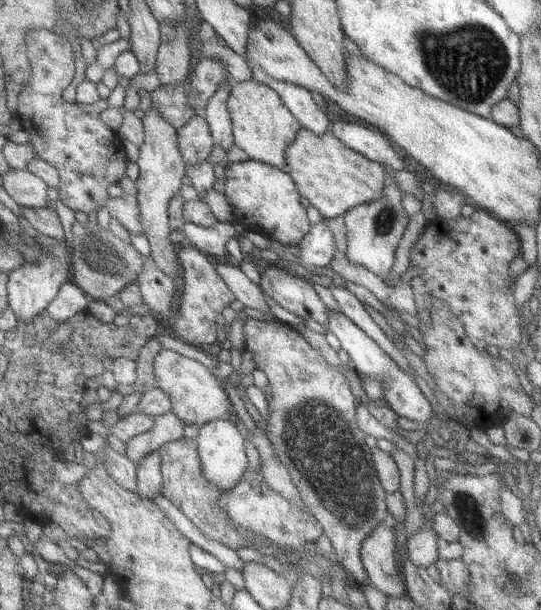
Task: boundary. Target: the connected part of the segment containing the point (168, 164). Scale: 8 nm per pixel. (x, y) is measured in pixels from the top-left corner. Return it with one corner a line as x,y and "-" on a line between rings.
153,101
149,111
141,115
141,120
145,125
145,140
140,146
136,184
143,234
151,246
150,257
168,277
176,280
178,275
182,275
182,269
178,267
178,263
174,263
176,253
170,241
172,225
169,207
171,199
182,187
182,179
187,176
185,159
179,150
179,129
163,116
163,113
153,105

